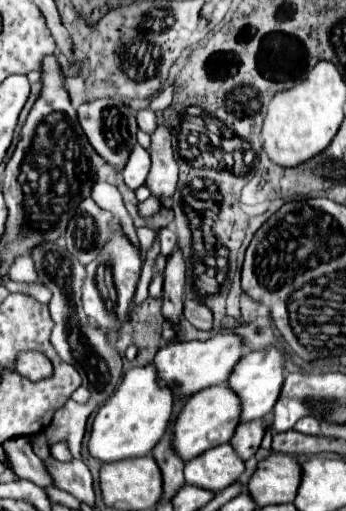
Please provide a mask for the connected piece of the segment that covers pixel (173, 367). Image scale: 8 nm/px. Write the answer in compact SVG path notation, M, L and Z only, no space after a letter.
M215 334L205 342L171 342L155 354L153 364L157 368L157 382L161 388L169 388L175 396L185 396L187 400L203 388L225 384L233 366L241 358L241 348L241 338L233 334Z

